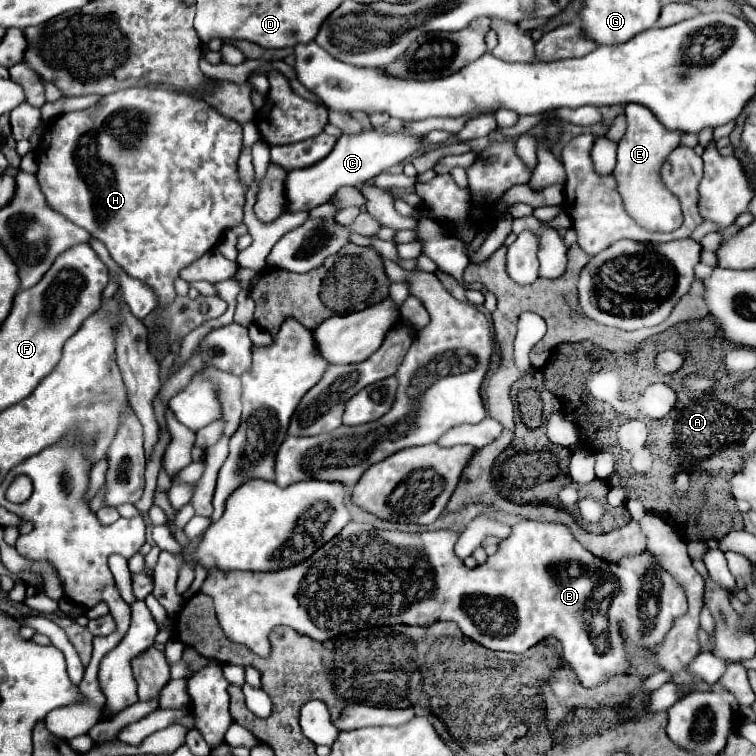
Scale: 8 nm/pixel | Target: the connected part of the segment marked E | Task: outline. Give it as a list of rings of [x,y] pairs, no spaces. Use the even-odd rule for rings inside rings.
[[[628,104],[626,118],[628,130],[618,142],[618,164],[614,168],[624,206],[640,226],[654,232],[672,232],[682,224],[680,202],[672,192],[666,190],[658,176],[658,170],[668,154],[680,144],[682,134],[678,134],[678,130],[666,130],[666,126],[658,122],[652,110],[642,104]]]

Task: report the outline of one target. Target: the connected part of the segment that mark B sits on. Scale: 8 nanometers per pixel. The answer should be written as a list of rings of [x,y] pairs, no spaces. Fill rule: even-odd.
[[[520,520],[512,526],[508,538],[504,538],[494,556],[488,562],[466,568],[464,562],[452,550],[452,538],[458,538],[454,530],[430,530],[430,532],[392,532],[380,530],[370,524],[348,522],[342,532],[320,546],[316,554],[300,562],[300,566],[288,566],[286,570],[268,572],[222,572],[210,568],[200,592],[210,594],[216,604],[216,616],[224,634],[240,644],[246,644],[254,654],[266,658],[270,654],[268,634],[274,626],[290,626],[300,634],[314,640],[328,640],[336,632],[350,632],[366,628],[368,624],[434,624],[438,620],[454,620],[462,626],[462,632],[490,650],[502,652],[526,652],[548,634],[556,636],[564,644],[564,658],[578,674],[584,686],[596,686],[606,676],[624,674],[632,660],[632,650],[650,650],[662,642],[664,634],[674,624],[676,616],[686,614],[688,602],[682,584],[664,570],[660,558],[648,550],[626,556],[618,562],[606,562],[592,556],[570,532],[568,526],[558,522]],[[570,568],[576,568],[576,576]],[[604,592],[614,592],[606,620],[596,602],[604,602]]]

